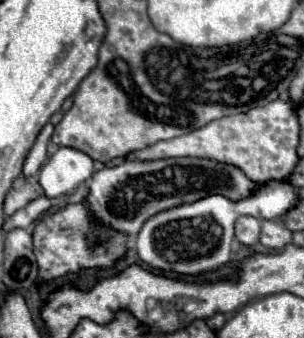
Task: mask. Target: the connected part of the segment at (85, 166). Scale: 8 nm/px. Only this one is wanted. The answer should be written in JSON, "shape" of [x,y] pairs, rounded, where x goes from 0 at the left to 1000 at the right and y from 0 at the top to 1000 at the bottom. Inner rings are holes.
{"shape":[[[197,435],[132,500],[132,547],[158,583],[237,571],[309,512],[309,476],[237,435]]]}

